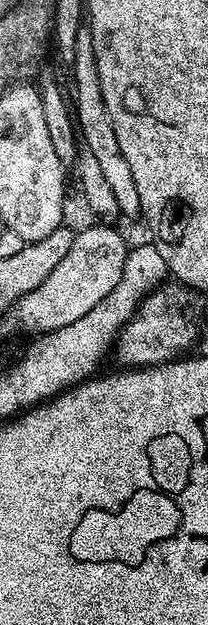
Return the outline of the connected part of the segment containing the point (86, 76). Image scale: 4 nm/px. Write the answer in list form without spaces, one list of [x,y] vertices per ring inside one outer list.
[[[82,25],[75,37],[75,61],[71,65],[73,71],[73,99],[71,95],[71,110],[75,116],[75,126],[80,138],[91,148],[91,153],[97,160],[107,182],[115,192],[115,201],[119,205],[121,215],[124,218],[138,218],[141,215],[141,202],[139,201],[139,189],[135,185],[135,177],[131,177],[131,165],[123,158],[123,152],[119,149],[119,141],[115,137],[115,129],[111,125],[111,117],[107,117],[107,105],[103,105],[103,89],[99,89],[99,69],[95,65],[95,45],[91,41],[91,33],[88,26]]]

